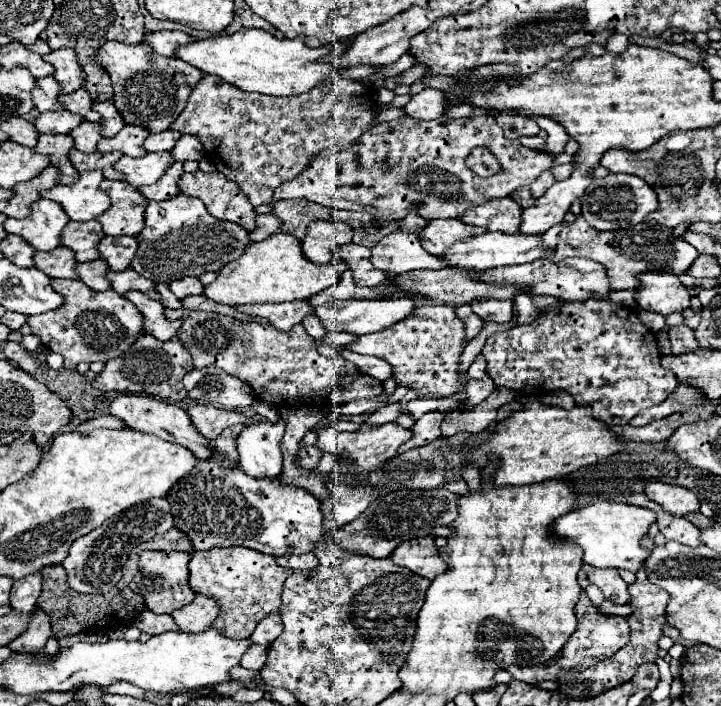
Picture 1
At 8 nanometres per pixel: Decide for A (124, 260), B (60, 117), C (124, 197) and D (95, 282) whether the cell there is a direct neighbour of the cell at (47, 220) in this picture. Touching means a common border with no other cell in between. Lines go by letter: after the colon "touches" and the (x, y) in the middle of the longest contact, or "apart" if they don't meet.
A: apart
B: apart
C: apart
D: apart

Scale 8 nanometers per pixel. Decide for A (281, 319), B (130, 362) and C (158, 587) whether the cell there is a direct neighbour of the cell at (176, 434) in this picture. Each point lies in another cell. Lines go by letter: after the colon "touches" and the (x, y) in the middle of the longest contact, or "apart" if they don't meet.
A: apart
B: touches (146, 395)
C: apart

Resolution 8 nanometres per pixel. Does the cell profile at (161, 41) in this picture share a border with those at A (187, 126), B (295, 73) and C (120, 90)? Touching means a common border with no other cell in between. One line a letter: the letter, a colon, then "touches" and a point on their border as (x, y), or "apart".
A: apart
B: touches (182, 45)
C: touches (156, 51)

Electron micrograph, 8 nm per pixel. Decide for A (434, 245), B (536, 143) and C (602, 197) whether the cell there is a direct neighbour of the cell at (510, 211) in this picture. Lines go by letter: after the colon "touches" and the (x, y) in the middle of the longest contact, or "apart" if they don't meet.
A: touches (471, 224)
B: apart
C: apart

